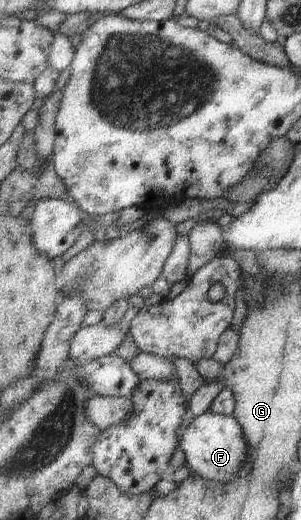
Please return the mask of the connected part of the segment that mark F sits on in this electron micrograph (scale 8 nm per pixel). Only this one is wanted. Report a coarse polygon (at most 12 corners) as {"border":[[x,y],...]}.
{"border":[[209,410],[180,439],[186,465],[211,481],[243,470],[248,439],[234,415]]}

